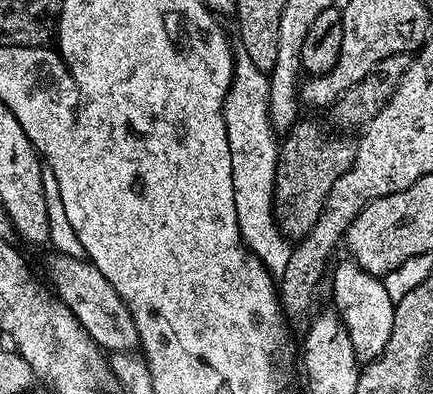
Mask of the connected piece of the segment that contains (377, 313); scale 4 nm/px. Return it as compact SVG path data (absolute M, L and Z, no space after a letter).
M354 261L346 262L336 269L335 276L331 279L331 299L335 302L334 310L347 330L356 359L370 361L383 352L389 341L396 300L391 299L389 293L385 293L385 285L380 276L370 275Z

